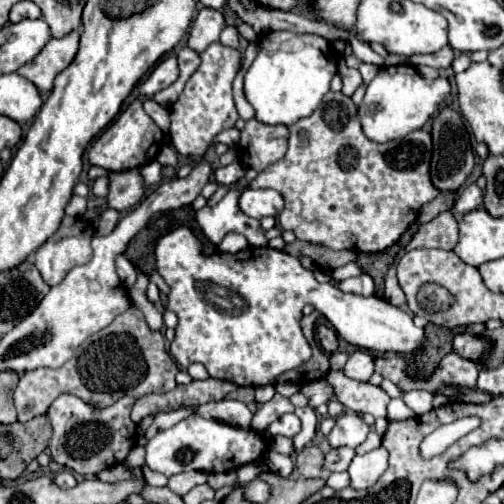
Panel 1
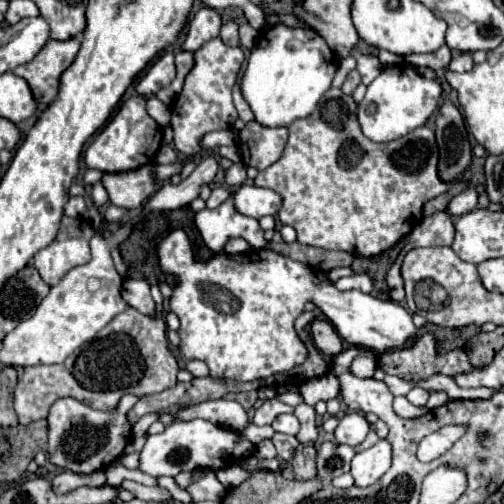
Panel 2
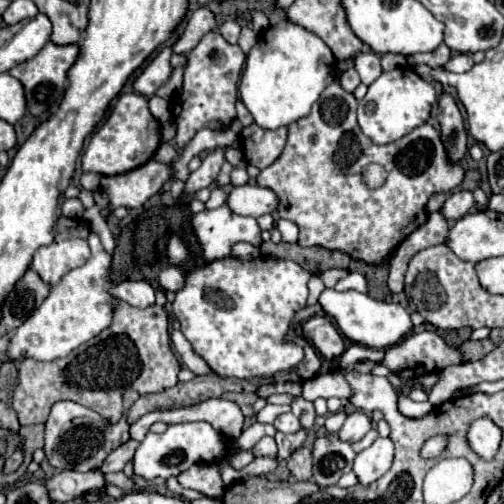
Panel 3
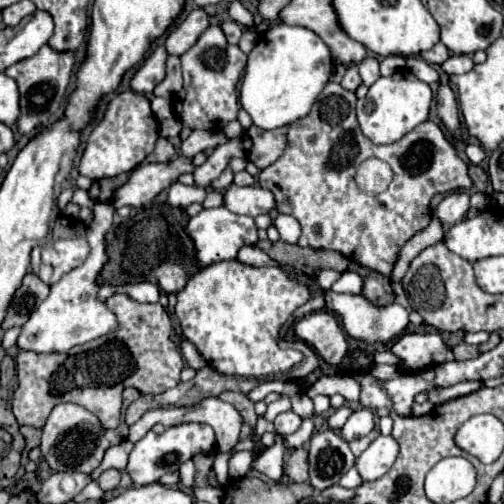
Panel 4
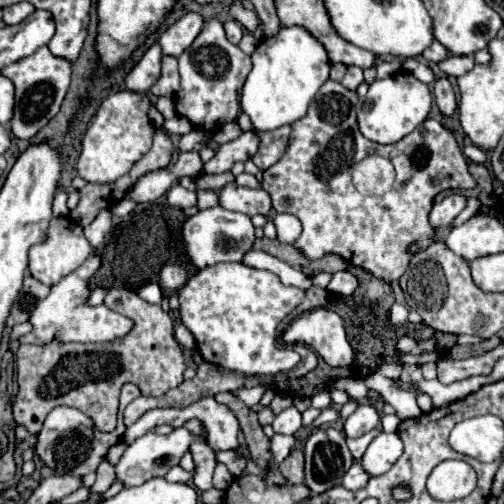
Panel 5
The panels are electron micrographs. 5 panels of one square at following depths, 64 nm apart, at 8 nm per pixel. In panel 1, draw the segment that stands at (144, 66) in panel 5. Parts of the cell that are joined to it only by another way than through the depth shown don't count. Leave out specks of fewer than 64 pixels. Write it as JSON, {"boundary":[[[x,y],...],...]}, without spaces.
{"boundary":[[[172,52],[172,54],[166,54],[166,56],[152,68],[152,72],[148,74],[148,78],[140,82],[138,90],[140,90],[142,96],[152,98],[158,90],[168,88],[176,78],[178,78],[178,64],[176,64],[176,56],[174,56],[174,52]]]}

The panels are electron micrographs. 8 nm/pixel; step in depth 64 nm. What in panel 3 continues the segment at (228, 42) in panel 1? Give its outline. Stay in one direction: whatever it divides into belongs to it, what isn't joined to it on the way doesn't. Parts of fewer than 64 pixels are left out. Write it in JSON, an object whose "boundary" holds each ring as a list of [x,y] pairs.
{"boundary":[[[228,20],[228,22],[224,22],[218,30],[220,30],[220,34],[224,36],[226,42],[230,42],[230,44],[236,44],[236,42],[238,42],[238,36],[240,36],[240,24],[238,24],[238,22]]]}

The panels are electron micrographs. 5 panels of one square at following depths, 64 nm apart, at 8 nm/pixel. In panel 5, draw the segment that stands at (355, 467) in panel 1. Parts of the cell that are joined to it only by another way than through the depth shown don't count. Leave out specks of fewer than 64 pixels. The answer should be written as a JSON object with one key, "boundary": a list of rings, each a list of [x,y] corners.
{"boundary":[[[380,432],[370,442],[360,464],[364,464],[364,470],[370,476],[380,476],[380,474],[388,472],[388,468],[392,468],[392,464],[402,456],[402,450],[404,450],[404,444],[396,432],[392,432],[392,434]]]}

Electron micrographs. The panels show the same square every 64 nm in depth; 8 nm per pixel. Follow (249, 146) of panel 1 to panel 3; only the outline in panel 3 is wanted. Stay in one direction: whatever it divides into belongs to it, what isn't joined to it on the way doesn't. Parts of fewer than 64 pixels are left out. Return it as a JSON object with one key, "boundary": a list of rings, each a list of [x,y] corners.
{"boundary":[[[250,124],[242,128],[240,140],[248,164],[264,170],[282,154],[286,144],[286,128],[264,130],[256,124]]]}

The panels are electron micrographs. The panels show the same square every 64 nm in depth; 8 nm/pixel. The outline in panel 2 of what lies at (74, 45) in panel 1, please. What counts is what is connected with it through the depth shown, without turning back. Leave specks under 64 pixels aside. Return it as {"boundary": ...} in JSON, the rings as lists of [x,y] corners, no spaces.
{"boundary":[[[48,40],[48,44],[36,54],[34,60],[18,66],[16,76],[24,78],[32,90],[38,110],[46,110],[58,96],[60,76],[74,62],[80,50],[80,40]]]}

